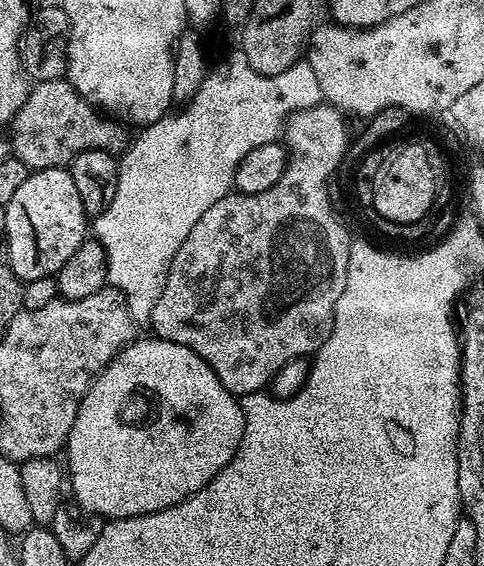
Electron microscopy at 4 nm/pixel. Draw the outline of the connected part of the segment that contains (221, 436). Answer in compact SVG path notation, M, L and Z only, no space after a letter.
M137 337L96 375L78 408L74 428L68 433L66 474L76 497L75 505L104 520L142 516L177 506L226 468L242 440L244 413L237 395L224 387L210 364L182 344L147 337Z

